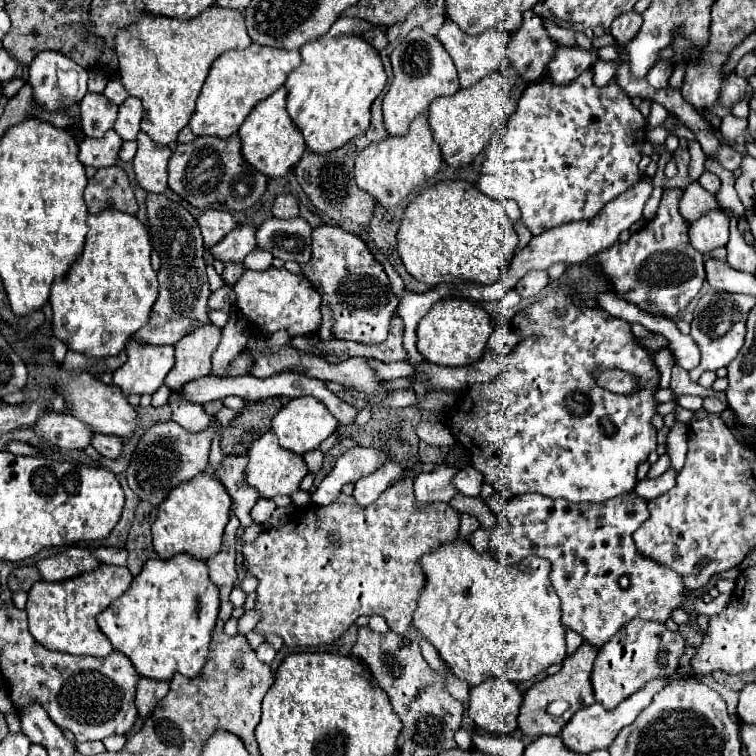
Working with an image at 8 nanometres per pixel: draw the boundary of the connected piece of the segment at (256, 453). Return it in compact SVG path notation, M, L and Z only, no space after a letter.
M274 431L264 433L256 443L252 443L252 447L248 449L248 459L250 461L246 467L246 479L266 499L272 499L274 495L292 495L294 491L298 491L300 481L308 475L304 457L296 455L294 451L284 451L284 447L280 447Z

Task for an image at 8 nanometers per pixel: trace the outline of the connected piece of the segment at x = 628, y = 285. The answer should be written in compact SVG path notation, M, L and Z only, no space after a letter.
M664 187L656 217L640 231L632 233L630 241L614 243L610 249L596 255L596 263L612 281L616 295L662 317L676 317L700 293L706 277L702 253L688 247L690 223L686 223L678 211L682 195L684 191L680 187Z

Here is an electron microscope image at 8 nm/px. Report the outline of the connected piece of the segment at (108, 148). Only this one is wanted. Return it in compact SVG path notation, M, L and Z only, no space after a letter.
M108 131L104 137L100 139L84 139L80 143L80 153L78 159L82 165L92 165L96 169L100 167L108 167L108 165L116 165L118 163L118 155L122 149L124 139L120 139L120 135L116 135L116 131Z

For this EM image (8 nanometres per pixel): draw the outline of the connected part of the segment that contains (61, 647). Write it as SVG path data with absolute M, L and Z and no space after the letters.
M98 565L94 571L86 571L74 579L60 583L40 581L28 591L28 623L32 637L50 651L62 651L70 655L92 655L106 657L114 651L104 633L96 625L96 615L104 611L114 599L118 599L132 583L128 567Z

